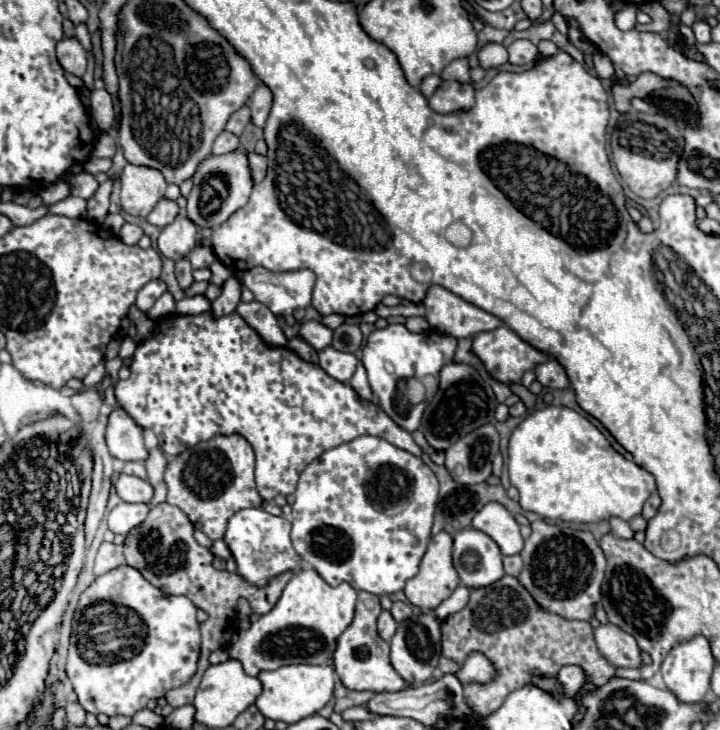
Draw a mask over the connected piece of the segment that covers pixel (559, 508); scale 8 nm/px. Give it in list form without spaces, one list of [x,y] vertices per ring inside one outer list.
[[[547,406],[529,414],[509,438],[509,480],[519,490],[519,504],[527,512],[541,514],[543,518],[563,522],[597,522],[611,516],[631,520],[641,514],[643,502],[655,492],[655,478],[639,468],[635,462],[625,460],[611,448],[607,438],[581,414],[567,406]]]

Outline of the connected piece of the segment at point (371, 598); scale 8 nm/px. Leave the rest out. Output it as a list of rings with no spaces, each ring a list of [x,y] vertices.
[[[371,592],[357,594],[357,608],[351,626],[339,636],[335,652],[331,656],[333,668],[341,684],[349,690],[371,690],[371,692],[397,692],[407,686],[407,682],[395,672],[389,660],[389,644],[377,634],[377,616],[381,612],[379,598]]]

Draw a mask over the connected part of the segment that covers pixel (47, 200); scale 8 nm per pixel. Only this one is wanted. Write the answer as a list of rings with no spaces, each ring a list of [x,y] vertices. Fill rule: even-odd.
[[[59,180],[43,188],[43,190],[40,192],[40,196],[45,205],[51,205],[65,199],[71,195],[71,193],[72,190],[69,185],[63,183],[62,180]]]

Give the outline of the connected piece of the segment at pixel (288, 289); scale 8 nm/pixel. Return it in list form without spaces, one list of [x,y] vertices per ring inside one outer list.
[[[261,266],[257,268],[251,268],[251,270],[245,270],[243,272],[243,286],[247,286],[253,294],[255,294],[255,300],[269,306],[269,310],[275,314],[275,316],[281,316],[281,314],[291,314],[295,308],[307,308],[311,304],[311,292],[313,292],[313,284],[315,284],[315,274],[311,270],[295,270],[295,272],[271,272],[271,270],[265,270]]]

